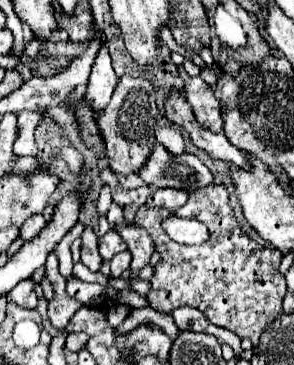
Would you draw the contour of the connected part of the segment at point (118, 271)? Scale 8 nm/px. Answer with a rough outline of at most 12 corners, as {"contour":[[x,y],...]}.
{"contour":[[130,252],[116,254],[110,260],[112,276],[122,276],[130,268]]}

